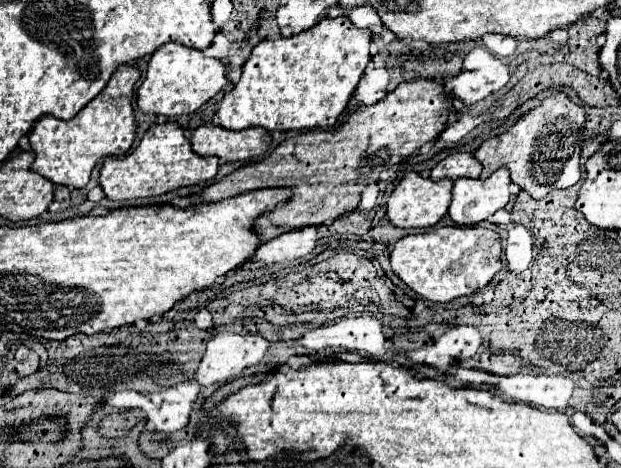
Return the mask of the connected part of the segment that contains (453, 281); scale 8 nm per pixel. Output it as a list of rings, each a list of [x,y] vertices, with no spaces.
[[[436,226],[422,234],[404,236],[394,244],[390,252],[390,266],[396,276],[406,282],[414,292],[424,296],[430,302],[450,302],[454,298],[472,294],[484,288],[500,270],[502,270],[502,248],[496,232],[482,226]]]

